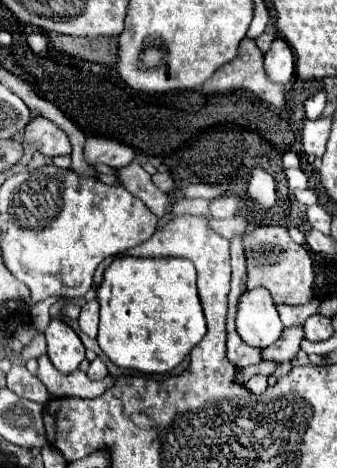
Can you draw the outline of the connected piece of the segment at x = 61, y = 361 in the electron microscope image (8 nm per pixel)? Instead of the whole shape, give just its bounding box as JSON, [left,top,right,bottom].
[45,320,85,372]

